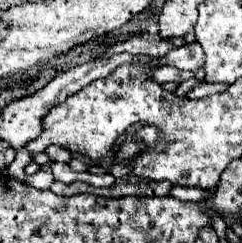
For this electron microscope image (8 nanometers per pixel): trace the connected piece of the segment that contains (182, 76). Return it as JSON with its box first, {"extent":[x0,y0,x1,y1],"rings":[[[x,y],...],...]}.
{"extent":[152,65,192,85],"rings":[[[162,65],[162,67],[156,67],[152,71],[152,79],[158,81],[160,85],[166,83],[166,81],[174,81],[174,83],[182,83],[186,79],[190,79],[192,73],[190,71],[182,71],[182,69],[176,69],[172,65]]]}

